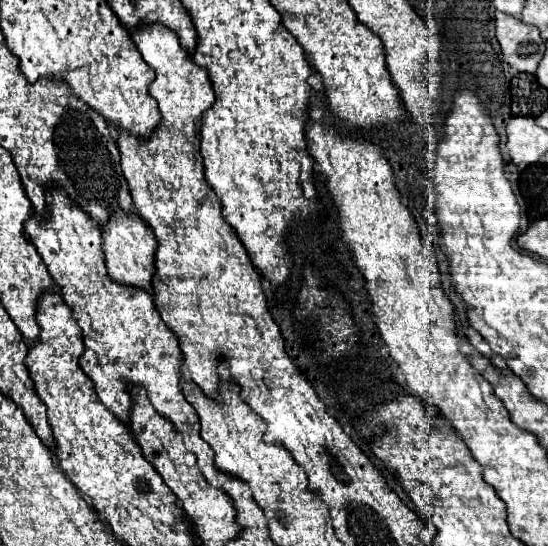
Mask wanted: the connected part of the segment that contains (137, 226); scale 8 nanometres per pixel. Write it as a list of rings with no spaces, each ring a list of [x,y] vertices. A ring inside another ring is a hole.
[[[137,215],[113,217],[113,225],[109,225],[109,229],[103,229],[103,251],[105,251],[105,265],[113,281],[153,293],[151,279],[155,275],[157,241],[153,237],[153,231],[145,223],[141,223]]]

